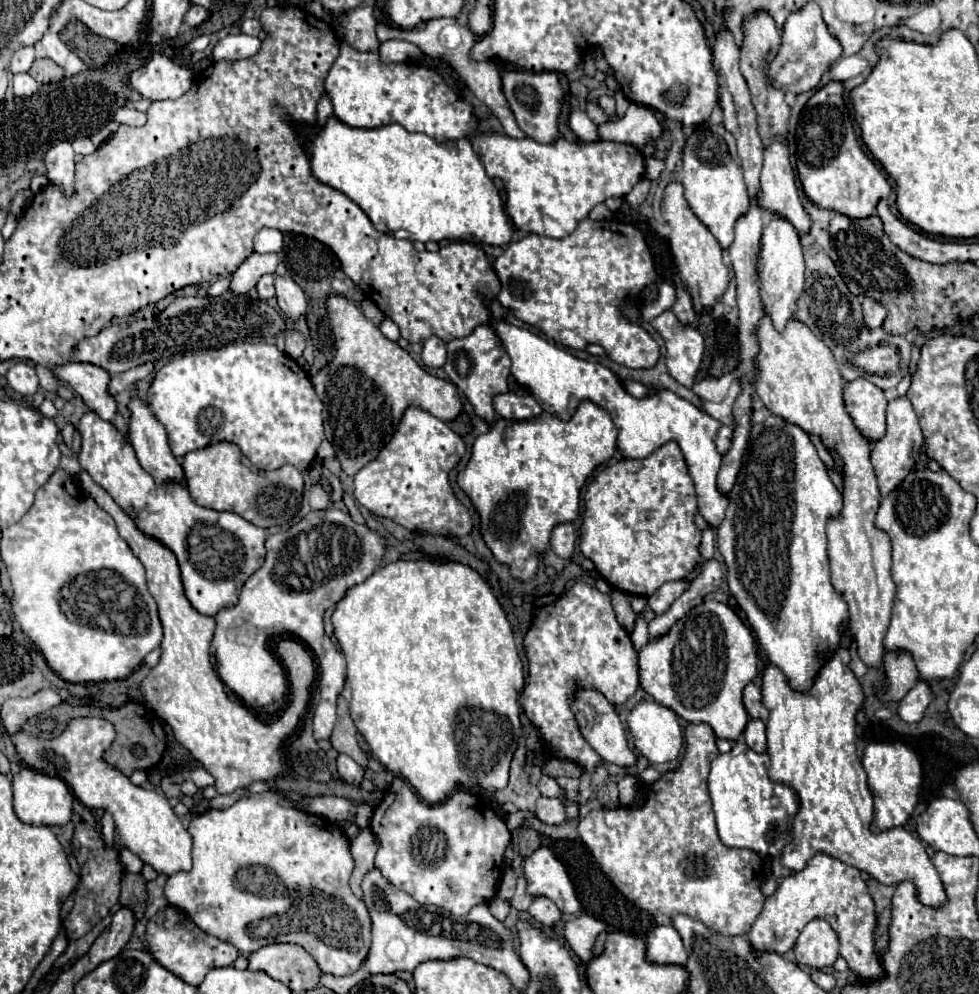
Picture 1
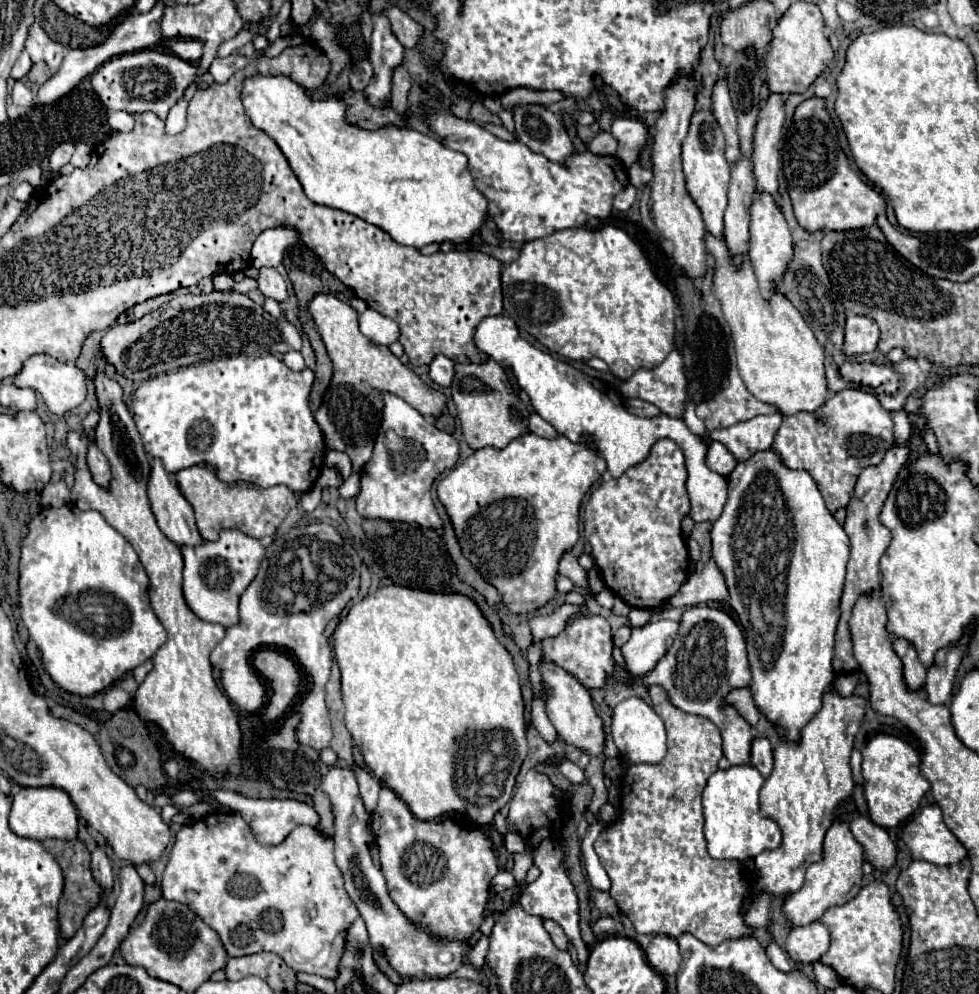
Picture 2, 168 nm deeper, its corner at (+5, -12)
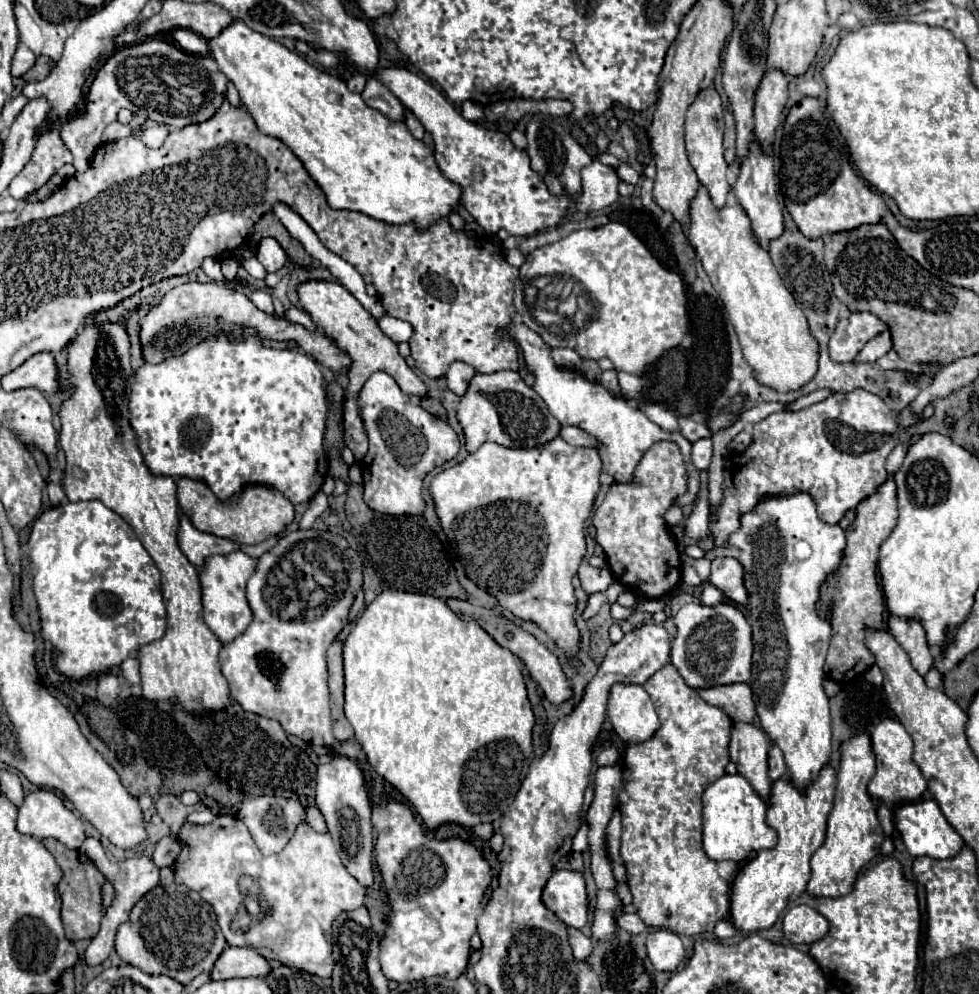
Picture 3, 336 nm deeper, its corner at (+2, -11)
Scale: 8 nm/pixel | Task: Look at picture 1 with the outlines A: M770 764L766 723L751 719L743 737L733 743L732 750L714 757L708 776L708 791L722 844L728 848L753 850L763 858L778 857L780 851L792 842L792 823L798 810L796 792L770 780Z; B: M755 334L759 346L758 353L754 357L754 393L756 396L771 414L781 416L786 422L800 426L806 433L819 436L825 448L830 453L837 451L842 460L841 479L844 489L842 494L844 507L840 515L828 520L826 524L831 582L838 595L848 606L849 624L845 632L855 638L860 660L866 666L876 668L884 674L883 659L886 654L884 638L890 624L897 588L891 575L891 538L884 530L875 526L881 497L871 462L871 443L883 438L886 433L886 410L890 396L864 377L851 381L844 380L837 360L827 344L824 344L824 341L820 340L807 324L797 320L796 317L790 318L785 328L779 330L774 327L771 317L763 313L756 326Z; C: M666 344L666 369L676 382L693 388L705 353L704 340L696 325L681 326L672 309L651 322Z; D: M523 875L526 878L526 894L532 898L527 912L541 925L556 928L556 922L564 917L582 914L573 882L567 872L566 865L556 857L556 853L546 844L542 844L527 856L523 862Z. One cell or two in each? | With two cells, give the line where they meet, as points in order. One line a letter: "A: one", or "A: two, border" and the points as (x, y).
A: two, border (741, 738), (755, 751), (766, 752)
B: two, border (847, 381), (843, 385), (842, 391), (843, 406), (856, 429), (870, 443)
C: one
D: two, border (532, 899), (540, 895), (547, 897), (564, 916)

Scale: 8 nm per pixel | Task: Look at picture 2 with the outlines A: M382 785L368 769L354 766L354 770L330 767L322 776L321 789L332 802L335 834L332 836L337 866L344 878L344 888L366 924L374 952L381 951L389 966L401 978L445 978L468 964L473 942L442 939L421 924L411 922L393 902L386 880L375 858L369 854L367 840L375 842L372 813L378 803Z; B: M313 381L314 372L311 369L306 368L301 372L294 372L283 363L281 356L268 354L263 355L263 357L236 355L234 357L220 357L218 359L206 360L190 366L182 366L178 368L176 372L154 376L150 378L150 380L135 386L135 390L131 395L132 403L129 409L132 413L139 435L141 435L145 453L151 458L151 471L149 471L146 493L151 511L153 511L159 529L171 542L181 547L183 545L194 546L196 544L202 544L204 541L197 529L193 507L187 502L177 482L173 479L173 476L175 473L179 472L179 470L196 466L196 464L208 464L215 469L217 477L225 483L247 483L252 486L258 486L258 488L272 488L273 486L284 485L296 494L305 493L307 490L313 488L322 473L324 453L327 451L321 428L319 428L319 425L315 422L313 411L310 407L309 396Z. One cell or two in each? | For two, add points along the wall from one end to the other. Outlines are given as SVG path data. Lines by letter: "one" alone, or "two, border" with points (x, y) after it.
A: two, border (353, 770), (359, 786), (362, 804), (371, 815)
B: two, border (151, 458), (157, 457), (162, 462), (164, 469), (172, 476)

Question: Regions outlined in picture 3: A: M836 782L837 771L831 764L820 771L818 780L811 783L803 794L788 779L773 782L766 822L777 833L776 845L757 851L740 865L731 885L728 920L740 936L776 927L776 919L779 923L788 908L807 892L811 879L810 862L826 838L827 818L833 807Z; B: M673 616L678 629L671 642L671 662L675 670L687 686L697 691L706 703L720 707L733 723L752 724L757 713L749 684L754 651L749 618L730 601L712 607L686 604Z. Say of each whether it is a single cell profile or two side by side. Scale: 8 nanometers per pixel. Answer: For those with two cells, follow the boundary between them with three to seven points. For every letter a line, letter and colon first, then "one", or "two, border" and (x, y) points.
A: one
B: two, border (748, 682), (729, 682), (694, 689)

